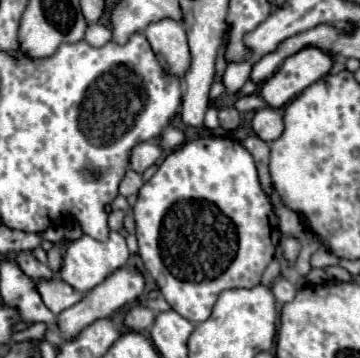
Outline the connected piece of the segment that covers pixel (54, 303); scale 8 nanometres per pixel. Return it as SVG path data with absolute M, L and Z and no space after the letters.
M34 280L34 282L46 308L52 310L54 314L60 314L62 310L74 306L84 296L82 292L74 290L70 284L62 280Z

